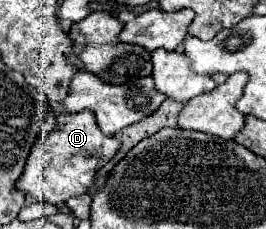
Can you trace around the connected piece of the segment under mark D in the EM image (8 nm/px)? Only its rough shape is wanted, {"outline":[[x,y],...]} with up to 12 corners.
{"outline":[[90,110],[58,114],[16,188],[60,206],[120,142]]}

